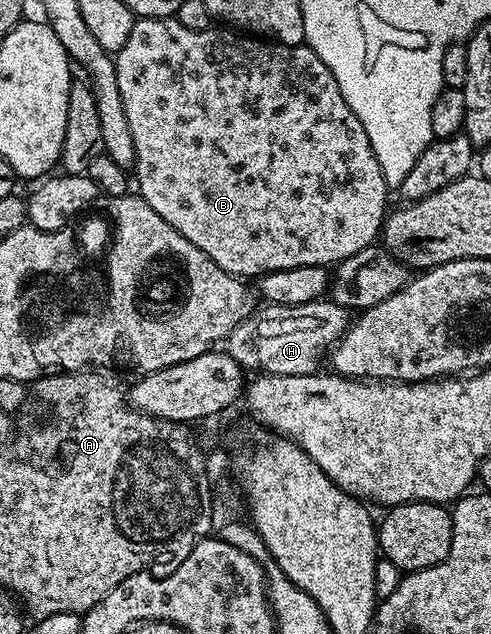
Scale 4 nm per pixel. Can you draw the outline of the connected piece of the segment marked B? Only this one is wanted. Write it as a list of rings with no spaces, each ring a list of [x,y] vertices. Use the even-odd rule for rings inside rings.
[[[140,18],[137,19],[134,30],[130,30],[126,46],[115,53],[118,89],[130,134],[134,138],[134,184],[135,187],[136,184],[140,187],[137,188],[138,195],[163,220],[170,222],[170,226],[178,230],[183,238],[188,238],[218,267],[234,277],[259,278],[265,272],[274,270],[329,262],[328,260],[339,262],[350,258],[350,254],[358,254],[358,250],[373,247],[384,226],[384,203],[388,200],[390,189],[370,146],[370,138],[366,138],[366,130],[362,130],[362,122],[358,122],[354,110],[346,106],[346,98],[342,98],[342,90],[338,90],[334,74],[326,70],[326,62],[322,62],[322,58],[318,58],[318,54],[314,54],[314,50],[305,43],[278,44],[236,30],[224,31],[228,32],[215,32],[215,27],[212,26],[206,29],[187,29],[176,18]]]

